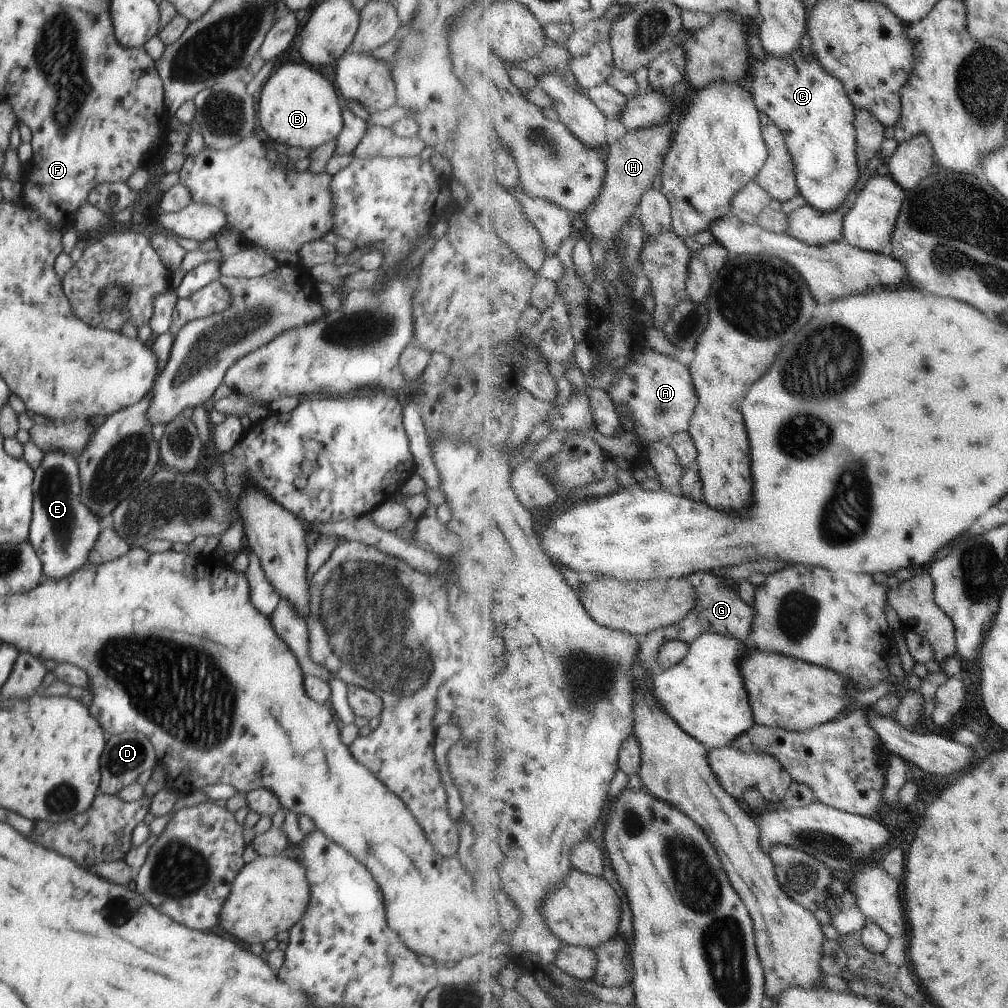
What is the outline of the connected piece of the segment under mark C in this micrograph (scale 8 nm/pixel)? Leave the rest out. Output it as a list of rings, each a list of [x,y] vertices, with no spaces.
[[[798,50],[792,56],[772,56],[766,53],[766,58],[755,60],[749,86],[761,111],[769,115],[782,127],[782,132],[785,132],[794,164],[797,164],[801,194],[808,203],[824,212],[834,212],[840,206],[844,206],[861,176],[858,160],[857,109],[845,81],[834,72],[830,72],[814,52],[805,56],[802,50]]]

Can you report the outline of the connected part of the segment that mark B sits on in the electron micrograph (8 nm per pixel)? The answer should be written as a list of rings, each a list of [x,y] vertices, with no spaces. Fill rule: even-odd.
[[[282,63],[274,74],[270,74],[257,94],[261,129],[276,143],[313,152],[324,142],[338,138],[344,128],[337,91],[335,84],[316,72],[315,68],[298,63]]]

